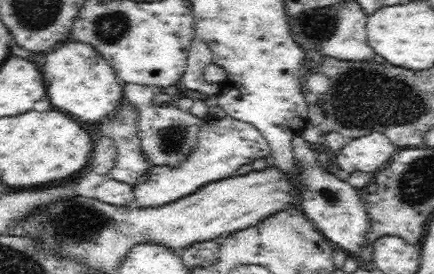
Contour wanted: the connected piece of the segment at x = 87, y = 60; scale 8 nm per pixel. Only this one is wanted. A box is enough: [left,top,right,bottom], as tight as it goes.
[41,40,123,121]

